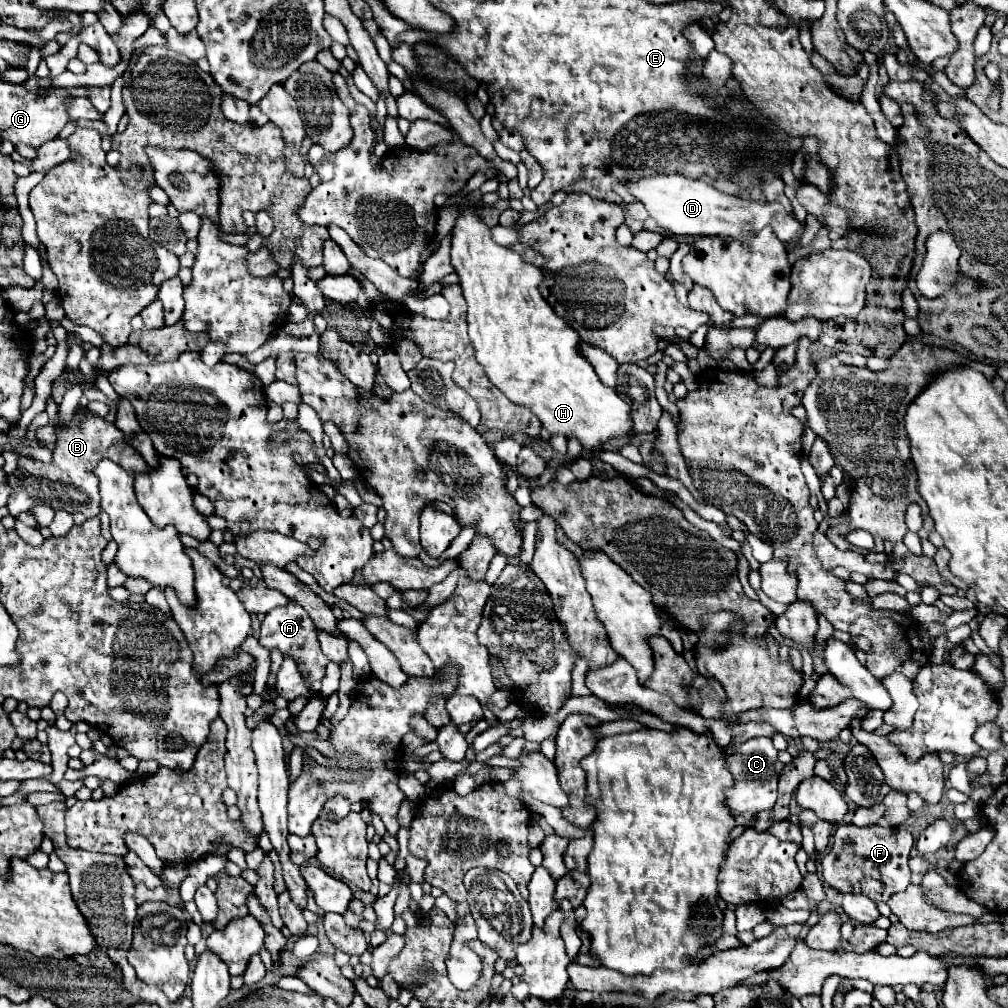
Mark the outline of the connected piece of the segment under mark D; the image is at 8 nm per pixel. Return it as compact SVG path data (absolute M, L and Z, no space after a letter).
M653 174L653 176L645 176L645 178L637 178L637 180L627 180L623 182L623 186L629 190L631 196L635 196L651 214L651 218L655 218L655 222L675 234L675 236L713 236L713 234L727 234L733 238L741 238L741 228L743 224L751 224L753 230L761 230L763 226L771 226L775 236L781 242L791 240L793 236L797 236L803 230L803 224L789 216L781 204L773 202L747 202L741 198L735 198L731 194L723 194L719 190L715 190L713 186L709 186L703 180L689 180L681 174Z

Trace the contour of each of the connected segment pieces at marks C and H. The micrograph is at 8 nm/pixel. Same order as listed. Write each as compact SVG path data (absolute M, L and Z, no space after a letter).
M753 738L749 742L727 746L725 748L725 764L733 774L733 788L725 794L725 806L731 814L759 814L763 810L771 810L777 800L777 782L783 772L783 764L777 758L777 750L769 738Z
M473 204L463 210L453 228L451 264L459 274L463 296L469 304L467 322L469 338L475 348L475 358L483 366L487 378L497 386L513 404L529 408L549 430L549 434L563 434L565 438L577 438L585 452L597 452L603 444L615 438L633 434L631 408L619 398L615 390L609 390L595 374L593 366L579 352L581 336L555 314L551 304L541 296L539 282L543 272L537 266L529 266L515 250L499 246L491 240L489 228L475 214Z

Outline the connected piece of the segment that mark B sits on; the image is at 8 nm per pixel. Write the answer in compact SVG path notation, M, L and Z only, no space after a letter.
M85 410L81 414L81 422L79 426L75 426L75 422L71 422L67 428L57 428L57 444L55 444L55 452L53 452L53 462L43 464L39 460L31 460L31 458L21 458L19 462L19 474L25 474L25 478L35 478L35 482L49 482L49 502L55 510L79 510L83 512L85 518L93 518L99 516L101 508L99 508L99 490L97 490L97 478L93 474L93 468L97 466L99 460L109 458L115 460L115 464L119 464L123 470L131 472L131 474L149 474L151 466L141 458L141 454L137 450L133 450L133 446L129 446L123 440L123 432L105 422L103 418L95 418L93 414L89 414L89 410Z

